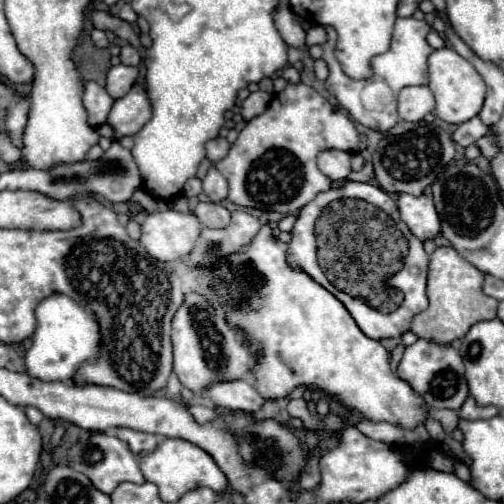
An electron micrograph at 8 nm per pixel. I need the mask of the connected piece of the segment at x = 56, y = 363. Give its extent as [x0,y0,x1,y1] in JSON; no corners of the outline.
[25,294,101,382]

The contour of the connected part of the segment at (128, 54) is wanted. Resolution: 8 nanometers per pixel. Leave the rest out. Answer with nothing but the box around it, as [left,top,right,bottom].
[121,44,141,66]

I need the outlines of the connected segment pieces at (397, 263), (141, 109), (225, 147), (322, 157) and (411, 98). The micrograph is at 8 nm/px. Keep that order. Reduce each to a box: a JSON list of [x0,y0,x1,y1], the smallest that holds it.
[[287,182,429,340],[107,84,151,140],[207,138,229,164],[317,150,351,180],[399,86,435,122]]

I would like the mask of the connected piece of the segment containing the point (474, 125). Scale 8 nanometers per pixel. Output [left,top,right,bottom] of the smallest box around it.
[451,116,489,148]

